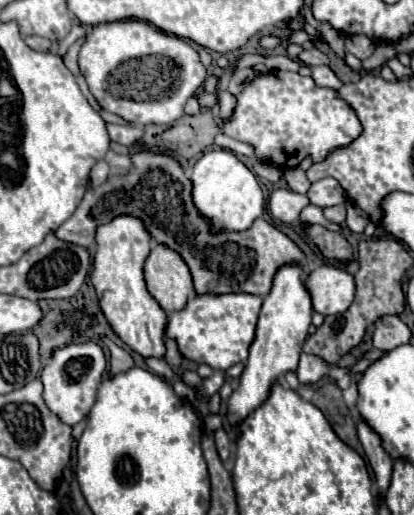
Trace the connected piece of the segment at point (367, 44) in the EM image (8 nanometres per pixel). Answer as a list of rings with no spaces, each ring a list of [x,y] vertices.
[[[352,35],[346,40],[346,51],[354,54],[360,60],[369,58],[374,50],[375,43],[365,35]]]

